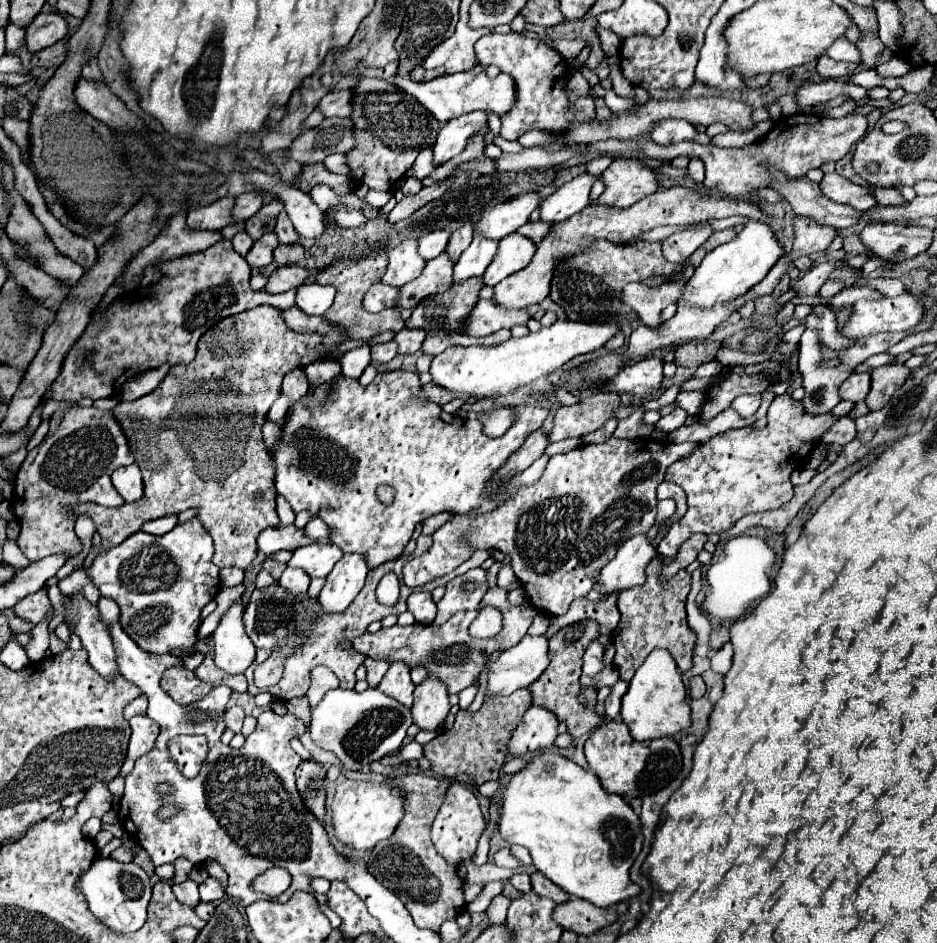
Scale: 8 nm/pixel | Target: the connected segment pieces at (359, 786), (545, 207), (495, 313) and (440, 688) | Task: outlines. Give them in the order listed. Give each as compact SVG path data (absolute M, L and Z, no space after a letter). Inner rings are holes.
M344 781L336 787L332 801L332 827L336 839L356 851L372 849L378 841L388 839L404 815L404 799L398 789L390 785L376 785L366 781Z
M582 173L572 181L568 181L566 185L562 185L556 193L552 193L548 199L542 201L540 205L542 221L548 221L548 223L566 221L572 215L580 213L590 203L588 193L594 181L596 181L594 175Z
M478 301L474 305L474 309L470 311L470 315L466 317L466 327L462 329L464 335L472 335L472 337L486 337L492 335L500 329L510 329L512 325L526 325L528 315L524 309L514 309L514 311L506 311L500 309L496 303L488 301Z
M426 679L414 689L414 705L412 705L412 719L414 725L418 725L424 731L436 731L448 711L450 711L448 691L444 683L438 683L438 679Z

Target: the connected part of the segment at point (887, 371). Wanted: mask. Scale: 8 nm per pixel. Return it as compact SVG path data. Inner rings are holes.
M884 365L872 369L872 389L870 395L866 397L866 403L870 411L882 409L894 391L904 385L904 381L910 377L910 369L906 365Z

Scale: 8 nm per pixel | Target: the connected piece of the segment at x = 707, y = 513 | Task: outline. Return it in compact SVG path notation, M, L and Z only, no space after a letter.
M784 393L774 397L770 403L768 425L764 429L744 427L724 431L698 445L686 459L672 463L666 469L664 479L684 489L688 511L670 527L666 537L660 541L658 553L664 559L672 559L692 533L724 533L744 515L772 511L790 501L792 471L796 465L802 465L814 447L820 445L818 441L822 433L828 431L838 419L840 417L832 413L810 415L804 411L802 401L794 401L790 393Z

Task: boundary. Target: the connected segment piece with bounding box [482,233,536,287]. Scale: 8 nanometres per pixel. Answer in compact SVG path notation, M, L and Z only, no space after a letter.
M518 233L506 235L498 243L498 251L496 251L492 263L488 265L486 273L482 275L484 285L494 287L508 275L524 269L532 261L534 251L536 251L536 247L534 247L534 243L530 243L530 239L522 239L522 235L518 235Z

